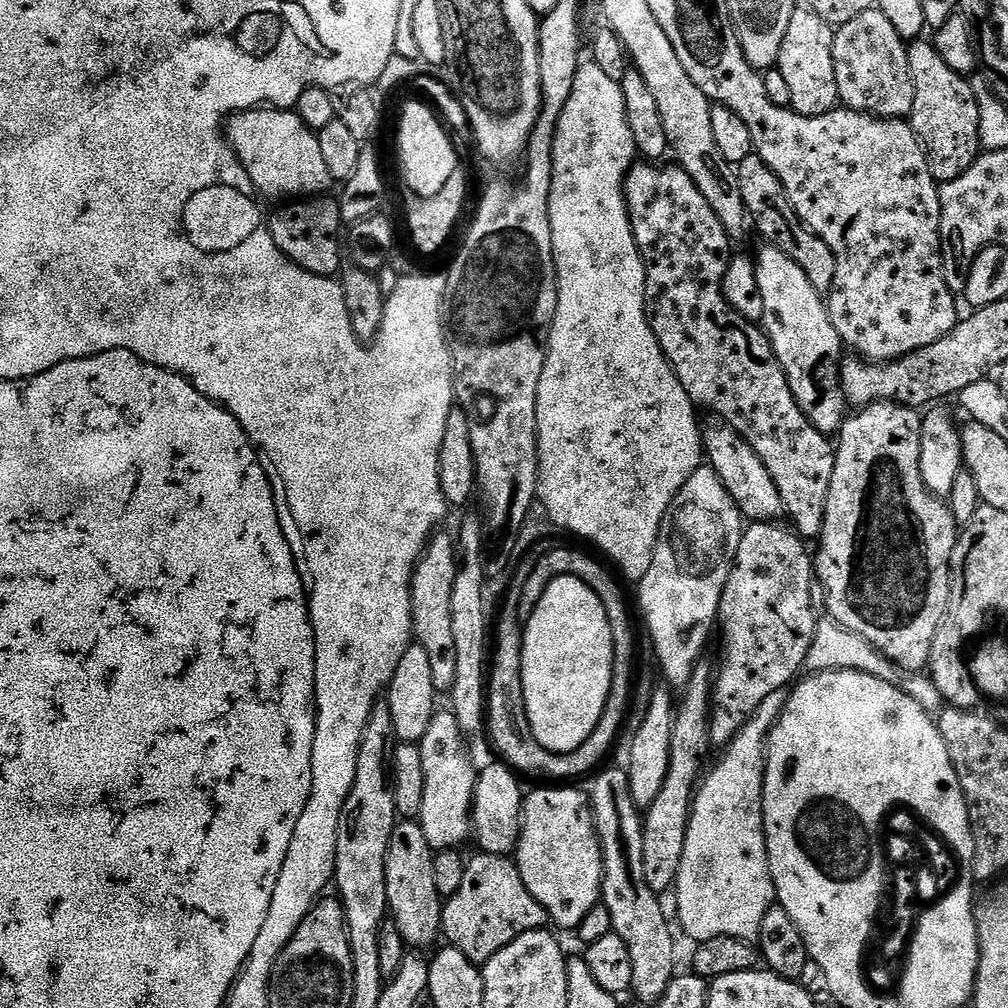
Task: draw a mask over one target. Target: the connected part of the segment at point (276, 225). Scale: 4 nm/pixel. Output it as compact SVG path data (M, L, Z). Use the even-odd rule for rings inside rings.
M321 194L311 198L296 198L279 205L276 213L267 217L268 232L274 238L274 246L282 250L287 260L293 260L302 270L315 276L335 277L341 271L342 217L340 201L331 195Z

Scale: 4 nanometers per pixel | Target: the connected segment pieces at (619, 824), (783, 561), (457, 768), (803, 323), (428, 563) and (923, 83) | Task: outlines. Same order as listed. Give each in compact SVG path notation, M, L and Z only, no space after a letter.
M623 767L608 768L597 771L591 777L592 792L590 791L590 807L592 820L596 824L596 836L600 839L600 849L604 859L604 887L602 889L602 903L606 910L610 910L612 930L630 946L630 962L634 962L634 982L632 992L642 1003L655 1005L670 986L676 968L676 944L672 941L672 928L668 925L668 916L660 905L661 897L646 886L646 877L642 874L642 834L644 821L641 809L637 808L634 798L630 794L628 773Z
M780 522L749 523L722 590L718 620L721 625L724 623L724 649L720 652L720 672L718 668L714 676L712 711L708 717L708 738L713 745L727 746L766 698L775 692L784 692L801 675L804 659L814 642L818 619L818 613L812 609L814 556L795 531L785 528Z
M437 710L426 734L420 739L426 790L422 793L422 810L418 823L422 826L422 834L426 834L426 842L430 842L434 850L459 849L460 843L472 836L472 792L476 788L478 768L472 765L464 743L466 737L450 710Z
M764 246L760 253L755 253L756 273L758 274L758 290L762 290L762 306L764 318L762 327L768 333L768 341L772 343L774 354L790 382L790 390L806 418L819 432L836 434L846 419L846 401L844 392L840 389L840 366L842 363L842 345L838 330L828 317L828 305L825 297L810 286L810 278L802 274L802 266L794 262L782 250L771 246Z
M437 531L433 535L424 547L420 561L416 563L416 571L412 574L410 586L410 606L412 607L412 634L415 643L420 644L422 650L426 650L430 661L430 671L434 673L434 686L437 693L448 694L454 686L454 669L457 659L450 614L450 597L454 590L458 544L453 537L451 540L443 531Z
M921 38L908 47L910 78L914 82L914 110L910 117L916 137L924 145L928 169L937 182L961 176L981 155L978 102L971 83L959 76L938 54L935 43Z

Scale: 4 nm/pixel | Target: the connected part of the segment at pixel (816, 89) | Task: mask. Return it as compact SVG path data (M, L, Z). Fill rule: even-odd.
M797 7L790 18L776 68L790 86L791 111L803 116L821 116L837 107L840 95L834 82L834 54L831 53L833 25L808 8Z

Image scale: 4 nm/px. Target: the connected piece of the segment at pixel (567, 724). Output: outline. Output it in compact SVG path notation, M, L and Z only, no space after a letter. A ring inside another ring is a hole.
M556 576L544 586L540 600L531 609L524 624L522 650L522 690L526 698L526 714L530 730L538 742L551 752L579 752L587 745L590 734L598 726L608 705L612 689L614 666L614 642L610 634L610 622L606 618L606 606L577 576Z

